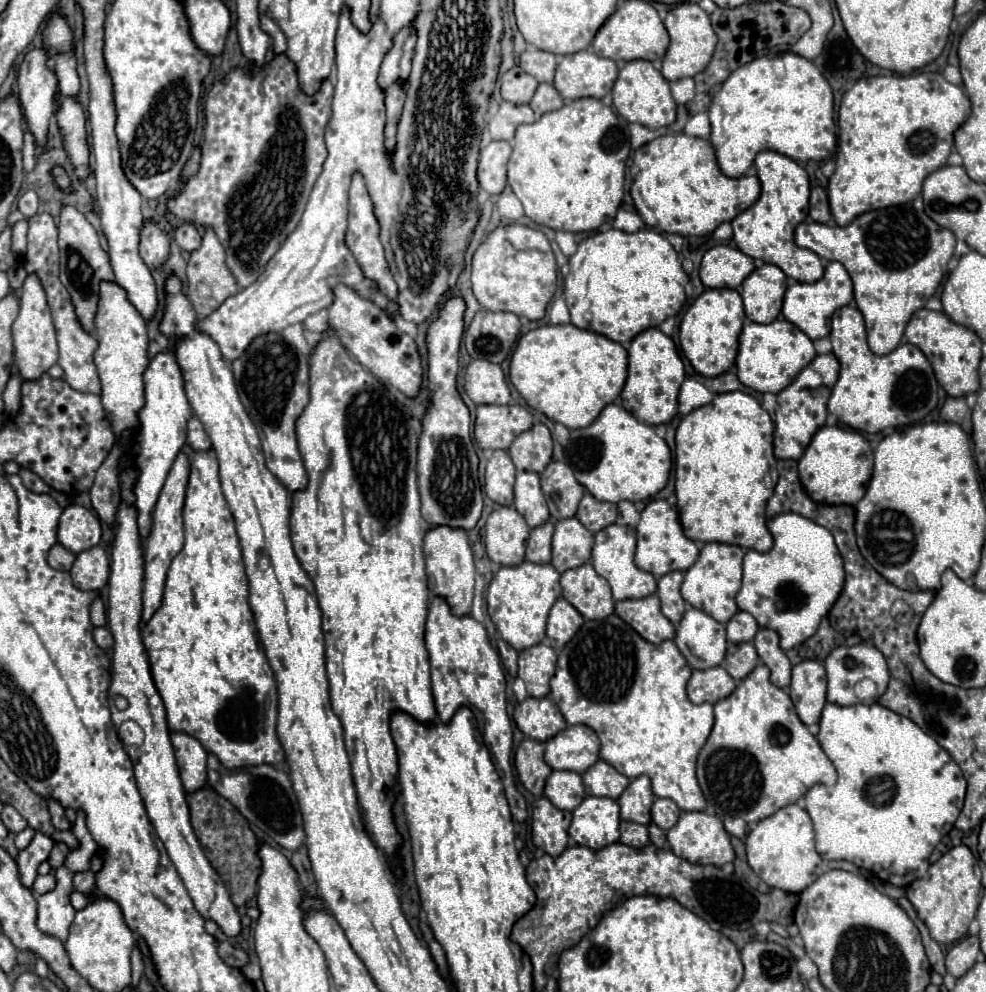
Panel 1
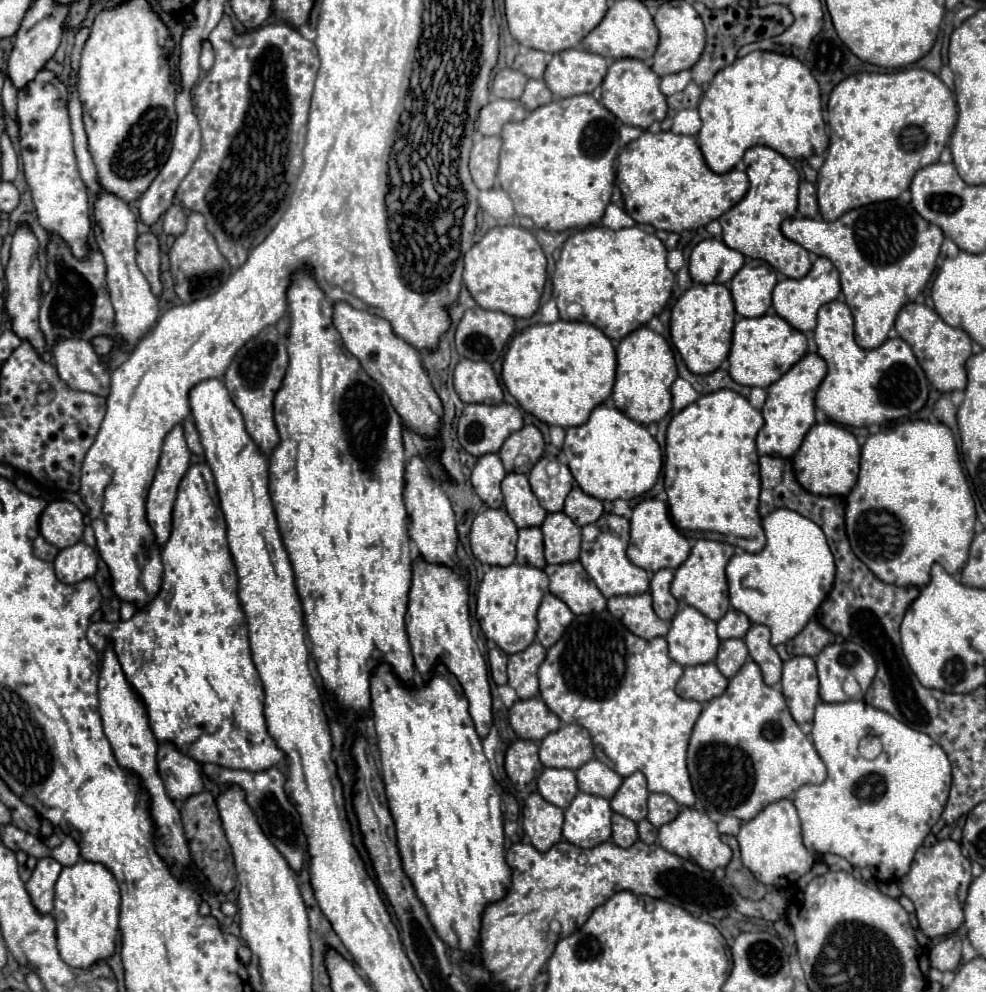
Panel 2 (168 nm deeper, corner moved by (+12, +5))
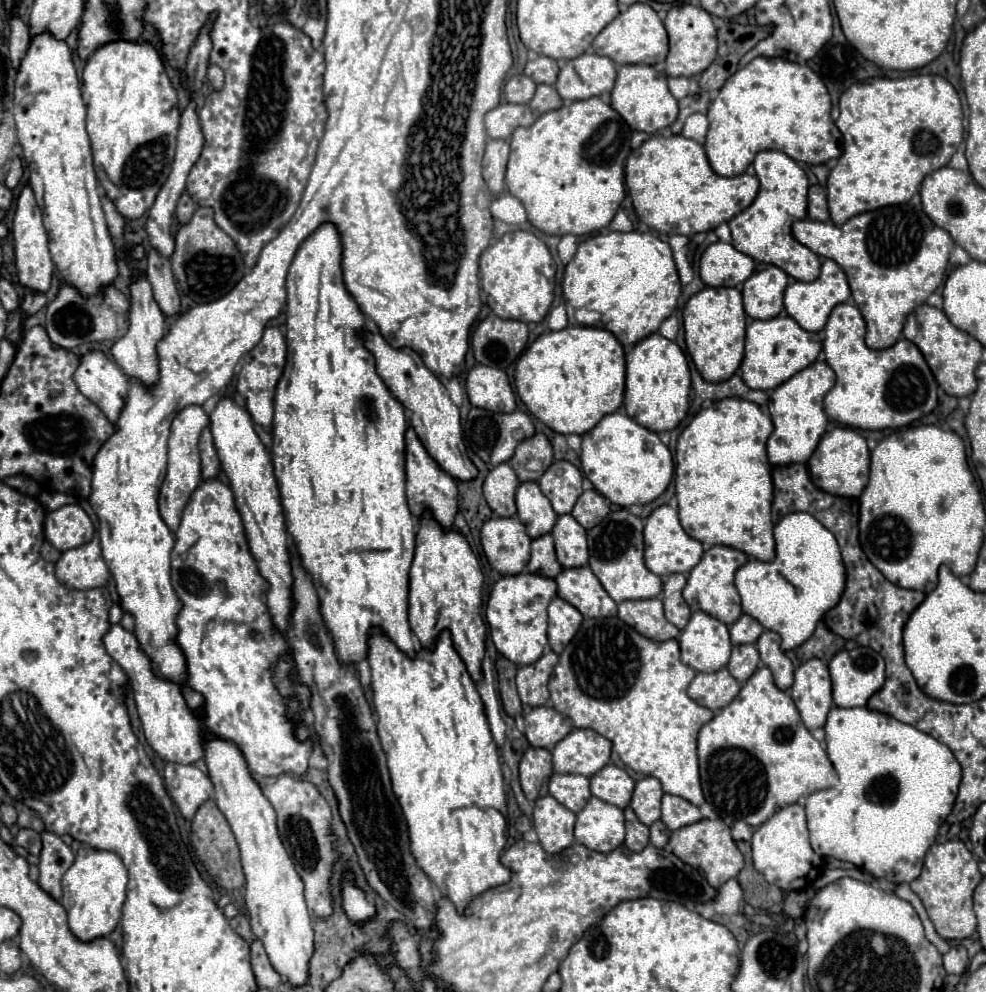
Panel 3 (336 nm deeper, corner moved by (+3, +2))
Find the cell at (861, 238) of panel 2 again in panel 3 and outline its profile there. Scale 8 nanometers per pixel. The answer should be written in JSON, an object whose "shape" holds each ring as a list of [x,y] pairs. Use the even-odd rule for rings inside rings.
{"shape":[[[911,203],[855,215],[841,227],[830,220],[801,219],[793,223],[793,235],[813,253],[841,265],[865,317],[865,343],[871,349],[887,349],[897,343],[907,315],[917,307],[915,301],[925,301],[941,285],[949,253],[955,247],[951,235]]]}

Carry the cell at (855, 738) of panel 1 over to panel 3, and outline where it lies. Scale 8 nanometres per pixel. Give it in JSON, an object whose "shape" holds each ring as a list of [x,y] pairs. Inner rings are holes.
{"shape":[[[833,707],[825,733],[839,785],[807,797],[813,851],[849,861],[877,879],[911,883],[919,877],[925,853],[953,809],[961,781],[955,755],[931,735],[865,707]]]}

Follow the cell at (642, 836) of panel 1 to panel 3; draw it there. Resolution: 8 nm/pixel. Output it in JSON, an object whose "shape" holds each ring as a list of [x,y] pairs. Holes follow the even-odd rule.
{"shape":[[[625,807],[623,811],[625,811],[625,827],[627,827],[625,845],[631,851],[643,851],[649,845],[649,827],[637,819],[631,807]]]}

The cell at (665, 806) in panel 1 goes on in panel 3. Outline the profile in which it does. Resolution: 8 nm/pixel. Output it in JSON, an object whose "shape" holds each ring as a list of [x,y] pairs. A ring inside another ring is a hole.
{"shape":[[[663,795],[663,805],[661,805],[661,821],[671,829],[679,829],[685,827],[689,823],[697,823],[701,819],[699,809],[689,803],[683,797],[675,797],[675,795]]]}

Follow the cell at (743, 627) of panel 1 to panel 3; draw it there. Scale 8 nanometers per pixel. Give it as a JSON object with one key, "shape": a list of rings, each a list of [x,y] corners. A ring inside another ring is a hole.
{"shape":[[[741,615],[741,617],[729,627],[731,643],[733,643],[733,645],[755,643],[763,631],[765,631],[765,629],[761,627],[761,623],[757,623],[757,619],[753,619],[753,617],[749,617],[749,615]]]}

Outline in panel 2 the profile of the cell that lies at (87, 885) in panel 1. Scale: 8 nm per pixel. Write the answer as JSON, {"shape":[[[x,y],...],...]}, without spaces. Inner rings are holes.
{"shape":[[[86,860],[66,866],[56,882],[56,898],[52,918],[56,920],[56,938],[60,958],[68,966],[88,970],[90,966],[108,960],[116,950],[118,936],[120,890],[114,876],[102,866]]]}

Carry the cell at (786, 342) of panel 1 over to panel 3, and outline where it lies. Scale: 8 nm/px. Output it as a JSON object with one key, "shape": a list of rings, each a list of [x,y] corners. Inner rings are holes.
{"shape":[[[773,317],[767,321],[753,321],[747,327],[747,339],[745,339],[745,357],[741,363],[743,381],[751,389],[769,391],[785,383],[785,379],[793,377],[797,371],[811,365],[821,351],[821,339],[815,337],[815,333],[809,333],[799,327],[799,323],[793,317]]]}

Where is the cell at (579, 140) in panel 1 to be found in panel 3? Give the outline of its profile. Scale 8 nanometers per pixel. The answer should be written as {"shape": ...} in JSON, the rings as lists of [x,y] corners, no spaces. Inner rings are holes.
{"shape":[[[599,97],[575,101],[569,107],[543,113],[531,127],[519,127],[511,135],[511,155],[505,183],[513,197],[521,199],[527,219],[533,227],[549,235],[590,235],[609,227],[625,199],[623,163],[631,151],[629,145],[613,145],[617,139],[627,143],[629,131],[623,129],[621,117]]]}

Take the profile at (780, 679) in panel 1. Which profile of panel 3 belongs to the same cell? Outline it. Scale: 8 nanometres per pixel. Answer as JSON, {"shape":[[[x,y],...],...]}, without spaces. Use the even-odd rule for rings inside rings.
{"shape":[[[765,631],[761,639],[757,641],[757,651],[761,655],[761,661],[773,671],[775,685],[781,691],[791,689],[793,685],[793,663],[791,659],[781,651],[781,637],[773,631]]]}

